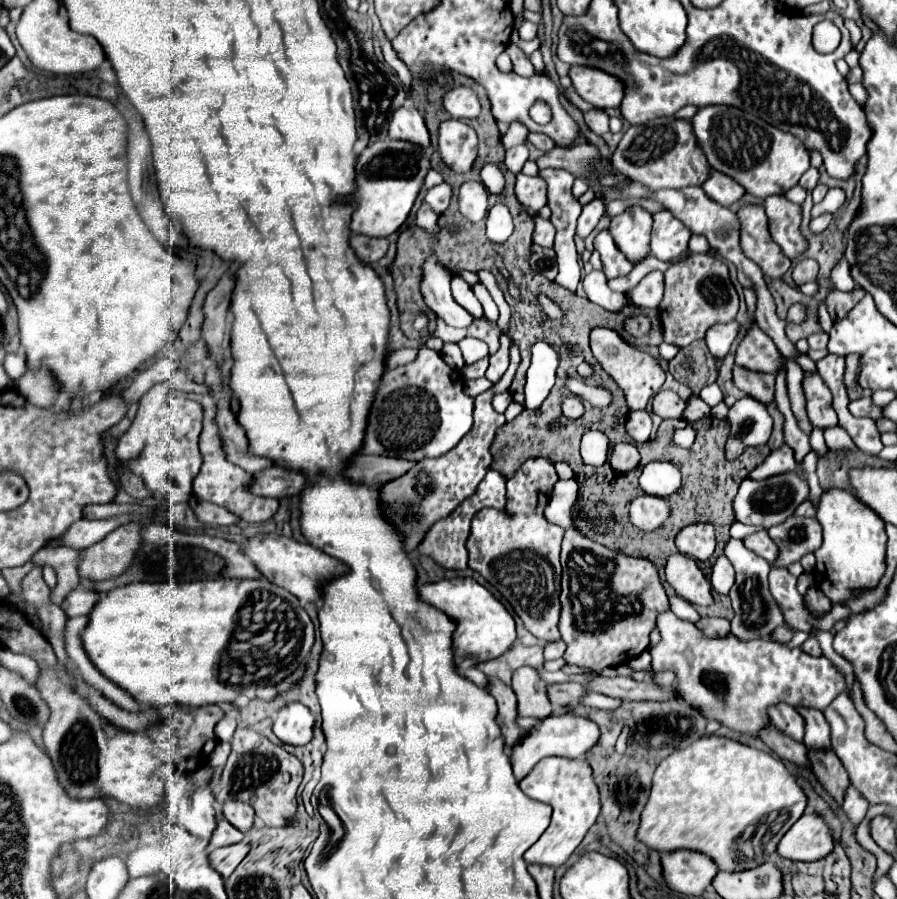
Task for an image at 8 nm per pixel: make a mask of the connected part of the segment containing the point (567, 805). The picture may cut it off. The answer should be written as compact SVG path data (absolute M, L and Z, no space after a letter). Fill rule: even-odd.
M548 756L530 770L530 774L520 782L520 788L528 798L550 804L554 810L552 824L544 830L540 840L524 852L524 860L528 864L544 864L554 868L562 866L578 848L578 844L582 842L582 838L600 814L600 792L594 782L590 764L586 760Z

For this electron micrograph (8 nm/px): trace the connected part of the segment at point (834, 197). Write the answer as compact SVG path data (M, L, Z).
M835 187L828 190L823 200L814 205L811 210L811 219L818 217L824 212L835 213L845 203L845 200L846 195L841 188Z

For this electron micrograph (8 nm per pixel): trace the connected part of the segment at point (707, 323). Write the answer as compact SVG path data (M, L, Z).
M688 254L684 260L676 262L664 272L666 278L666 290L664 300L660 304L660 318L664 326L664 342L674 346L688 346L694 340L702 340L706 336L706 330L718 322L732 322L738 314L738 294L734 290L734 284L728 276L728 266L718 256L706 256L706 254Z

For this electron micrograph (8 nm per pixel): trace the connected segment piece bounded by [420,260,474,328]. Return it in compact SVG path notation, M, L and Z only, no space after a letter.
M436 260L424 264L424 280L420 286L428 308L432 308L448 326L466 328L472 324L472 316L452 298L450 272L444 272Z

